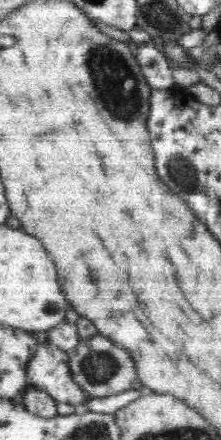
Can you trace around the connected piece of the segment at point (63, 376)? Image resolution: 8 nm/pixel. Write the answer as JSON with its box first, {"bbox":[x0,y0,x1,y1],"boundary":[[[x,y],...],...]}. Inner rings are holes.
{"bbox":[27,342,90,410],"boundary":[[[48,342],[39,343],[35,350],[35,355],[27,363],[27,384],[36,387],[38,390],[44,391],[50,395],[57,404],[67,403],[82,410],[82,405],[86,404],[90,399],[78,385],[75,384],[71,377],[69,369],[69,358],[66,352],[54,344]]]}

